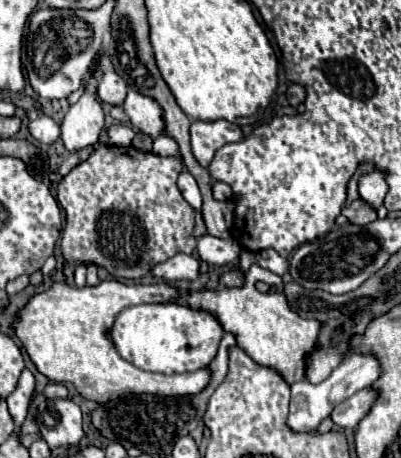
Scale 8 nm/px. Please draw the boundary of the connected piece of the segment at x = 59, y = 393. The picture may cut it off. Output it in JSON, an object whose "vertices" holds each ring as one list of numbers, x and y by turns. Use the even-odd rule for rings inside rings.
{"vertices":[[49,382,43,390,43,394,47,398,67,398,69,396,69,390,65,384,59,384,59,382]]}

